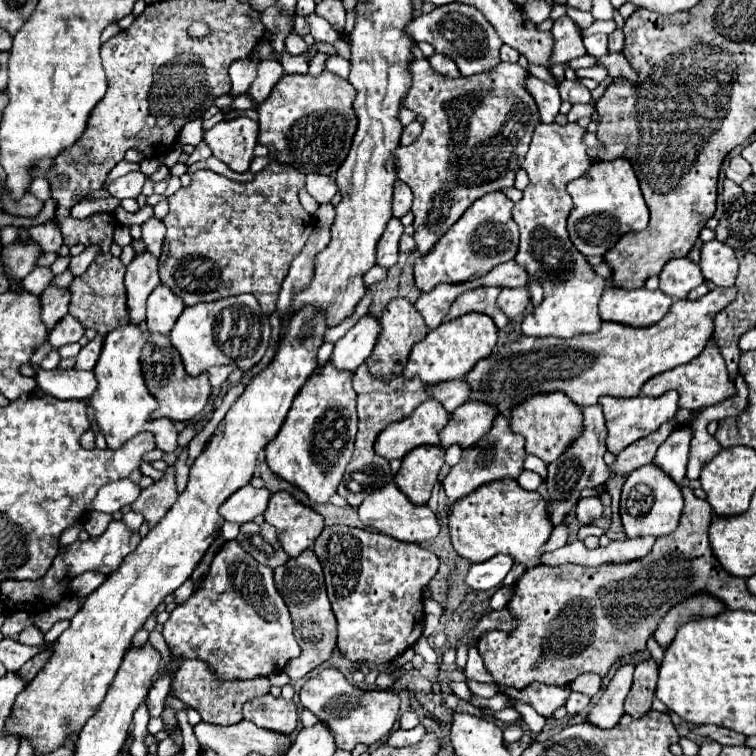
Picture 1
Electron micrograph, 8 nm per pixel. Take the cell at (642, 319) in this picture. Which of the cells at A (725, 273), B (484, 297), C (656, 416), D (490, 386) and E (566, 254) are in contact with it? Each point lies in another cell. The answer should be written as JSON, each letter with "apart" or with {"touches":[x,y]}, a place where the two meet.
{"A":"apart","B":"apart","C":"apart","D":{"touches":[639,327]},"E":{"touches":[599,301]}}

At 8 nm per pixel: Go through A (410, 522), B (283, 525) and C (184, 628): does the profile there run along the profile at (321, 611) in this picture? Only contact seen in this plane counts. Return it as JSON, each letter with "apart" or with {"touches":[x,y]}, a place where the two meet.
{"A":"apart","B":{"touches":[301,553]},"C":{"touches":[290,619]}}

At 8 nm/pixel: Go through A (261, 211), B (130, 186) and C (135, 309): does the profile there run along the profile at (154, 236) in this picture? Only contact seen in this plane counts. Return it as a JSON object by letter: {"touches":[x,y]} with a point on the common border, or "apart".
{"A":{"touches":[163,239]},"B":"apart","C":{"touches":[151,253]}}

